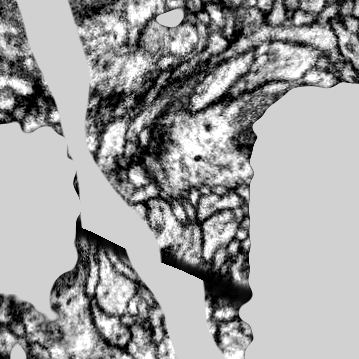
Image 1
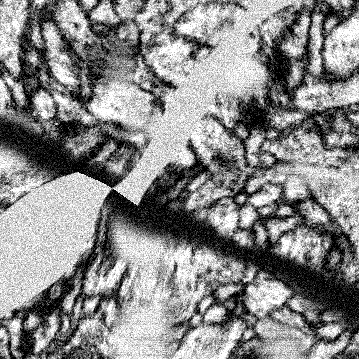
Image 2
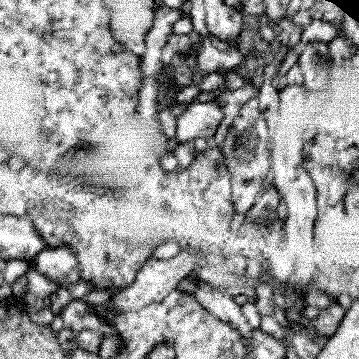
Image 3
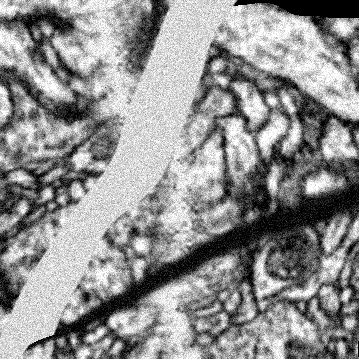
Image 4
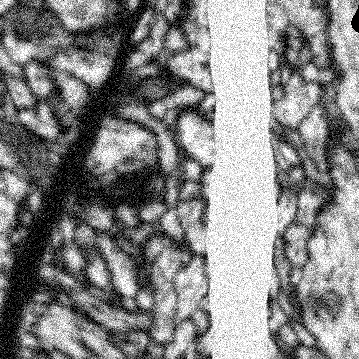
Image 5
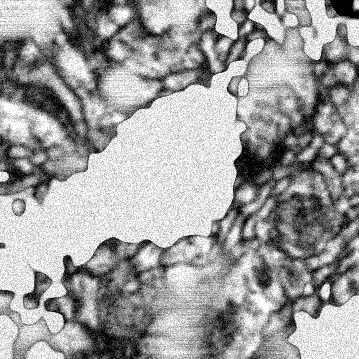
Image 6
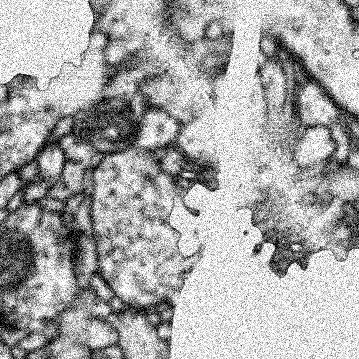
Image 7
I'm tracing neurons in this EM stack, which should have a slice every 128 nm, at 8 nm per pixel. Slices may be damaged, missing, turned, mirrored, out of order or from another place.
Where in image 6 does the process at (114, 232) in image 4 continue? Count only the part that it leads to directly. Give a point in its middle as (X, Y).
(179, 81)

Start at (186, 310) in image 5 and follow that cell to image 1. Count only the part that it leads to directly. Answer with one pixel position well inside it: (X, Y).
(236, 357)

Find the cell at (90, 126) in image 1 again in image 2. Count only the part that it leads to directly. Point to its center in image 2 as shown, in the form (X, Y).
(269, 176)

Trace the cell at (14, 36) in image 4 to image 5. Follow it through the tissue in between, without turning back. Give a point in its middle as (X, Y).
(297, 100)

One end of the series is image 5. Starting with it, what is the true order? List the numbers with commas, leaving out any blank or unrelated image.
5, 6, 4, 7, 2, 1, 3

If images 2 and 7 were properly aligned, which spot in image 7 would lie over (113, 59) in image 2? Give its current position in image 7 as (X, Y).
(218, 55)

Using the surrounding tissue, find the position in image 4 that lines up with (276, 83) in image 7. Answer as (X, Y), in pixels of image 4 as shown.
(286, 109)

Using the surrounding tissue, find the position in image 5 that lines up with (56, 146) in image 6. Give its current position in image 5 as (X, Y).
(282, 95)

